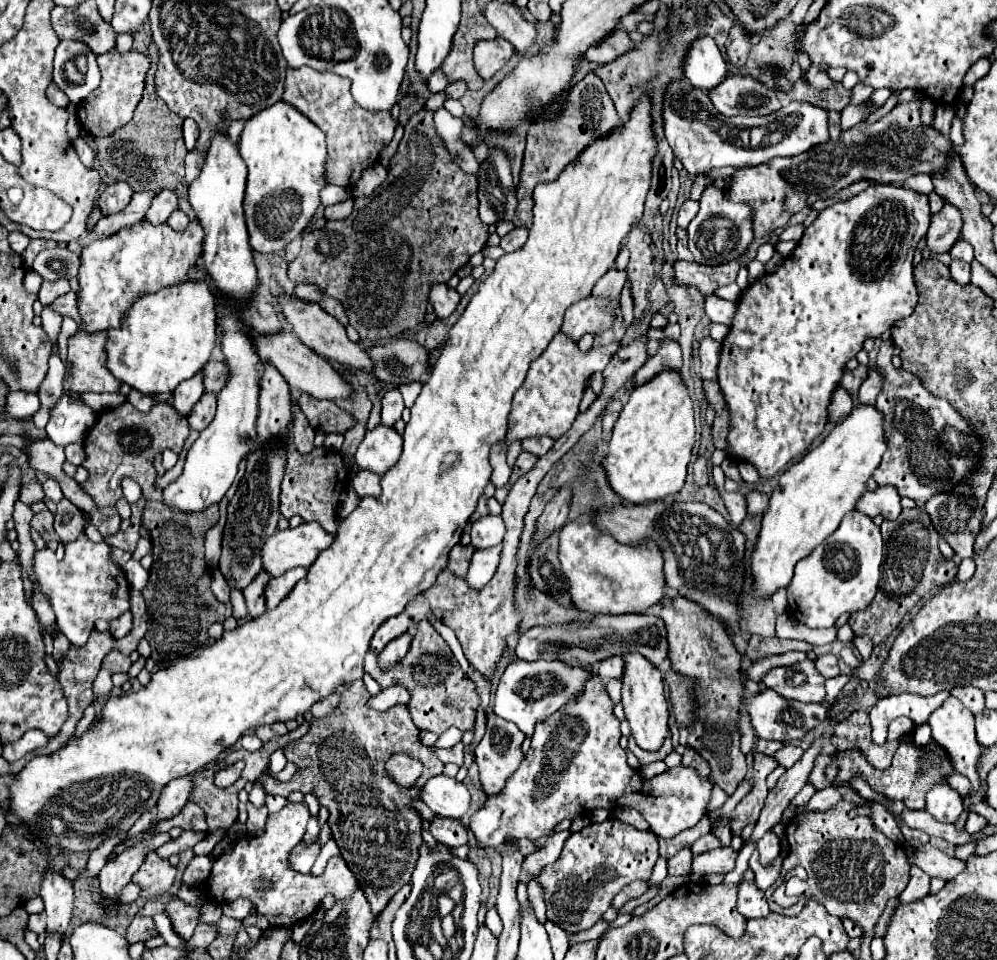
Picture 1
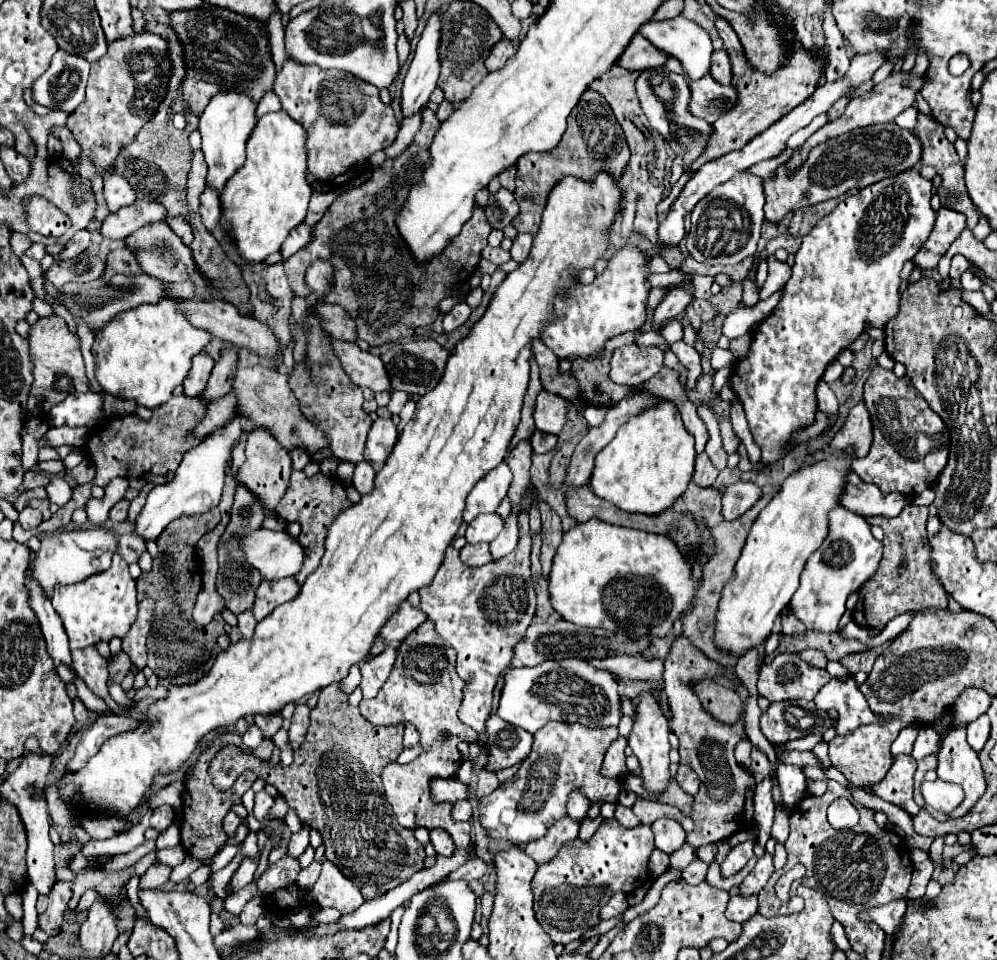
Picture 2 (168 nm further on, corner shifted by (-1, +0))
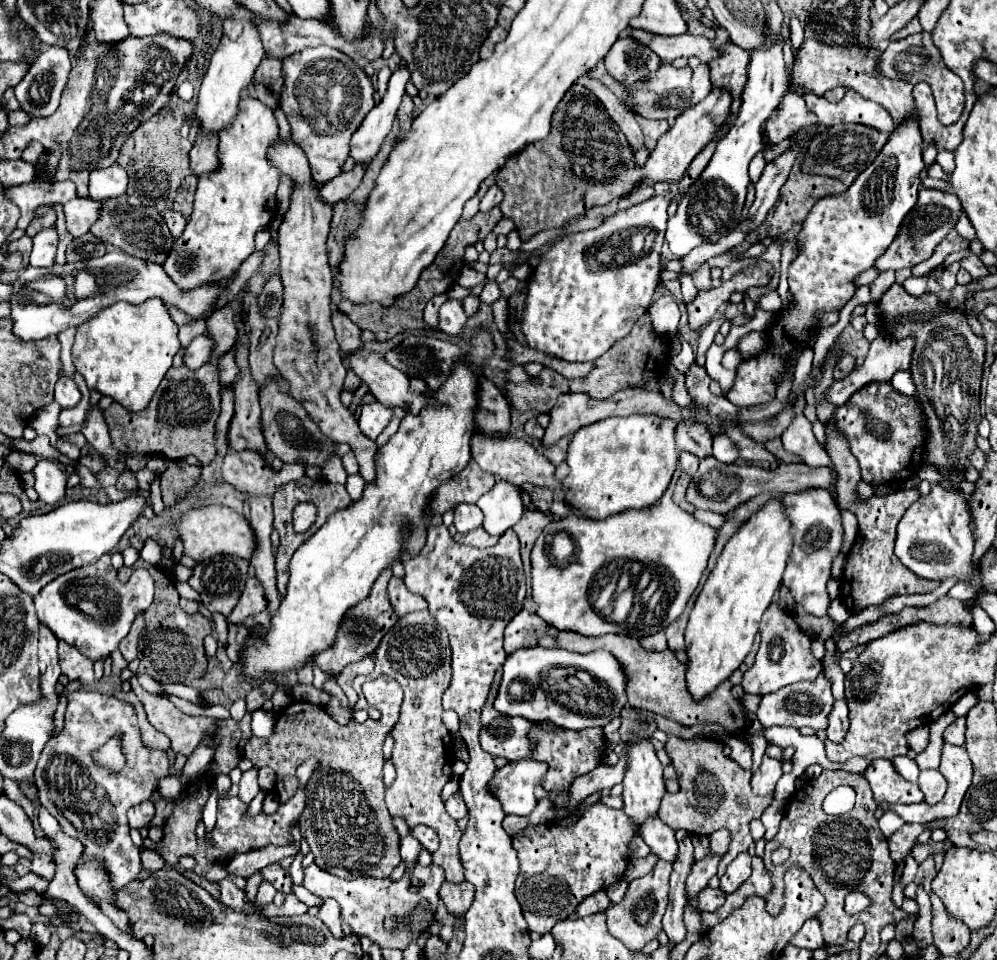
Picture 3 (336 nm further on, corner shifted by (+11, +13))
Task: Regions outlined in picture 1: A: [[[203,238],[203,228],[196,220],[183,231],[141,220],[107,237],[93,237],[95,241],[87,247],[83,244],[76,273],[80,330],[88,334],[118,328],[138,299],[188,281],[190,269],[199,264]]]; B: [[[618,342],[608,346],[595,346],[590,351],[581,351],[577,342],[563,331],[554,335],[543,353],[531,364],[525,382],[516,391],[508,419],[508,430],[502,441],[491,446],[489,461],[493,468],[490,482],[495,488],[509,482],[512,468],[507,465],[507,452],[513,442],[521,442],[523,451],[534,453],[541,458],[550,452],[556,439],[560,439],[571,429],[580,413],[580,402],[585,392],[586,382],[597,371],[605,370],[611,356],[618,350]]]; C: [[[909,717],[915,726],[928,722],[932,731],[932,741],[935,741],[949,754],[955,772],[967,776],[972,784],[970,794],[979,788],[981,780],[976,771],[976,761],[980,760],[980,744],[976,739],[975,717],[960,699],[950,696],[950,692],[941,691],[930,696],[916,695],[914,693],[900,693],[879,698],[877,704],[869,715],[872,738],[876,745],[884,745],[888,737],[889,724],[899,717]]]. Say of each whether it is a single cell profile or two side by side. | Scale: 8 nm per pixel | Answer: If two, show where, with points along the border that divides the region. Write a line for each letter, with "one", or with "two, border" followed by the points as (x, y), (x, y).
A: one
B: two, border (554, 440), (550, 436), (541, 435), (525, 437), (521, 441)
C: two, border (950, 696), (929, 714), (928, 721)

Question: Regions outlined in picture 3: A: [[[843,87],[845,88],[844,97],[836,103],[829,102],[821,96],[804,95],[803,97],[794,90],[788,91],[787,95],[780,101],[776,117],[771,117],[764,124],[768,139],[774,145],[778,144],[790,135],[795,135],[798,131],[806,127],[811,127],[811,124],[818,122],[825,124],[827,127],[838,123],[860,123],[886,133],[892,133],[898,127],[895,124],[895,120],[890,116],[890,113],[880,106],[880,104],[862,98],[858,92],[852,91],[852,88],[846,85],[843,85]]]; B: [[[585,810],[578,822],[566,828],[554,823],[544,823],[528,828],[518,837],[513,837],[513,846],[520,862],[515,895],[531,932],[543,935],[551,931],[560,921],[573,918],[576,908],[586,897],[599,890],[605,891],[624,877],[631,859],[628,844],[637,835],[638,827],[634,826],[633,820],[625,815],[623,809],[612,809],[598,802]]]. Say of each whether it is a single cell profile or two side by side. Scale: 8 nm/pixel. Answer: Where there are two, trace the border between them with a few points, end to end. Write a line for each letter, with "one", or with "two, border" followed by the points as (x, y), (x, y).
A: two, border (804, 97), (806, 107), (818, 121)
B: one

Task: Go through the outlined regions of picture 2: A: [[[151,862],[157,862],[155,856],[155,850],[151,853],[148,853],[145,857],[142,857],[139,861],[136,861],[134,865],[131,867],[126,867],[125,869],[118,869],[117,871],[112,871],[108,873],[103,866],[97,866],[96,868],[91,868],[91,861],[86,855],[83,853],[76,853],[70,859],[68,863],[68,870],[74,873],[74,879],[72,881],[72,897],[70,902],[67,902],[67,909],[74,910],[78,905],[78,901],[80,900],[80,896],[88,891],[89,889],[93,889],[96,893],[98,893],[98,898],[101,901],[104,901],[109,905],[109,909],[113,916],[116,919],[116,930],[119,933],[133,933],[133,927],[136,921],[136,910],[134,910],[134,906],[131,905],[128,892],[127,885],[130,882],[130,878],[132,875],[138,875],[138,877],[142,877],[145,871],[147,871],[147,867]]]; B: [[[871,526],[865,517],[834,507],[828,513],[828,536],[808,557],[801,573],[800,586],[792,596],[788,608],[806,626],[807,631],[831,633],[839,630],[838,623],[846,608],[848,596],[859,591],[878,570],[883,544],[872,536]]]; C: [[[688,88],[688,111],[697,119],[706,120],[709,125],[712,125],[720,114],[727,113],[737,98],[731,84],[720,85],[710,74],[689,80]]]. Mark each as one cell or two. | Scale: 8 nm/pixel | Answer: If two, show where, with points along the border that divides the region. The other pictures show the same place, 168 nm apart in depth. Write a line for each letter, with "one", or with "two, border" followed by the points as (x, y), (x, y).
A: one
B: one
C: one

